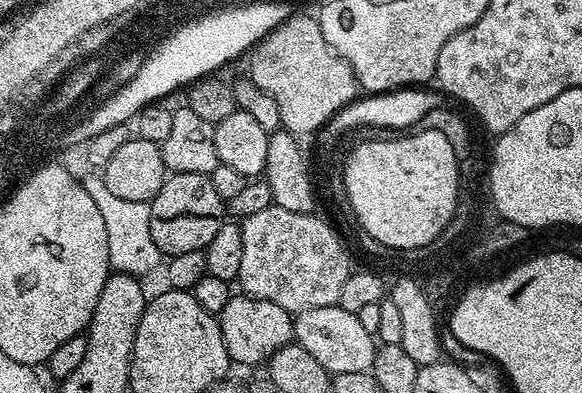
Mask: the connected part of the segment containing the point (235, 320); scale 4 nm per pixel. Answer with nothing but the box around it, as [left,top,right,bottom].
[217,293,293,367]

